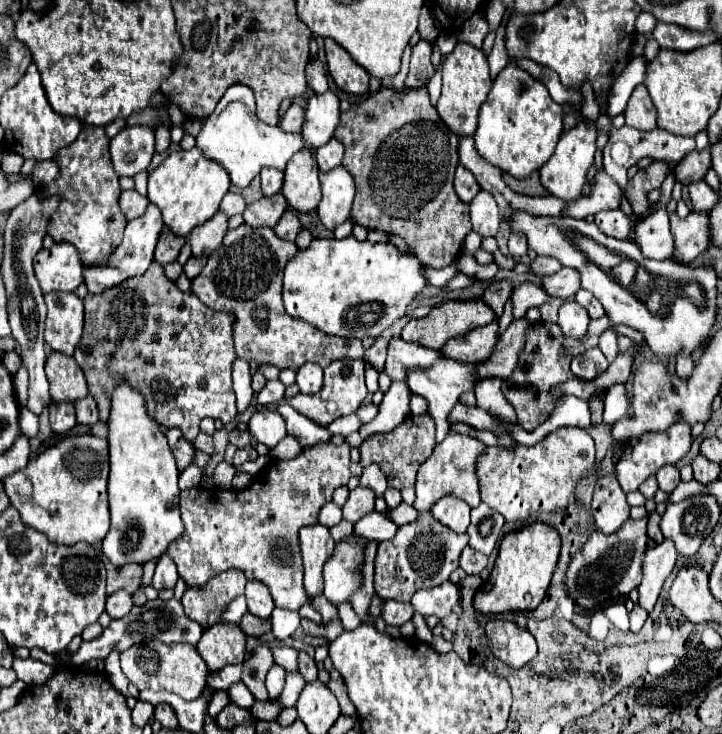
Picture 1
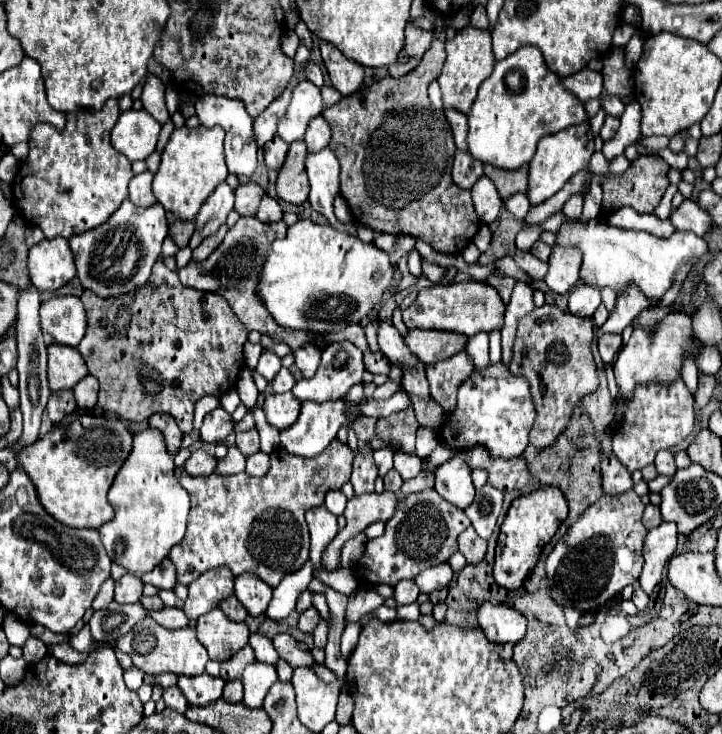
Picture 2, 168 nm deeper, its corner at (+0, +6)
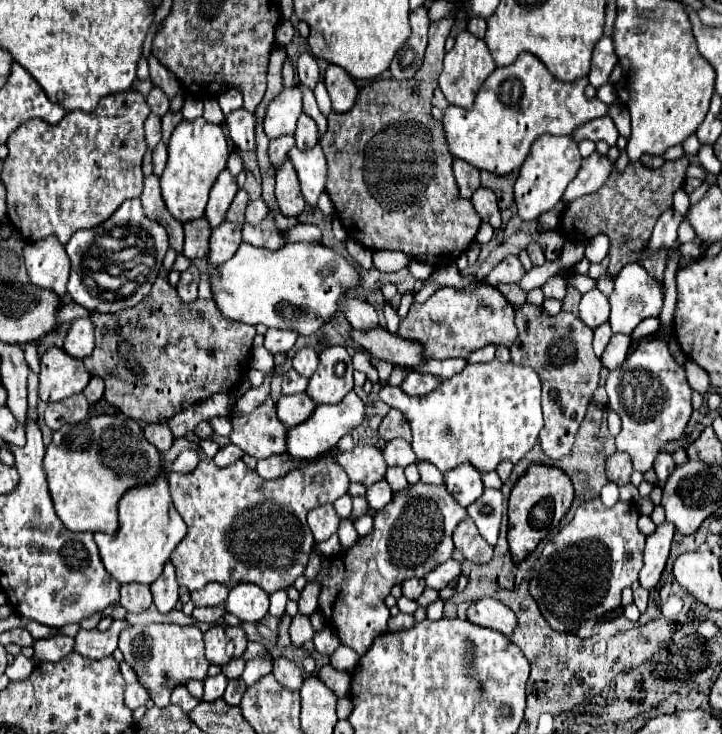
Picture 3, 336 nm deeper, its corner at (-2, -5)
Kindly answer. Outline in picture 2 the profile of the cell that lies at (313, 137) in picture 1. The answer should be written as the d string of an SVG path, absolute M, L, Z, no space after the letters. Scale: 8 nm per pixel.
M301 80L293 88L291 102L287 106L287 112L283 114L283 120L279 120L277 134L289 144L303 140L309 120L317 114L321 114L321 90L309 80Z

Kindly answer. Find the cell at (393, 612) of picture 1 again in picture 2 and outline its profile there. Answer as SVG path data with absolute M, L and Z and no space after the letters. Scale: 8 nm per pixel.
M401 580L395 586L395 600L397 604L411 604L415 602L419 596L419 588L415 584L415 580Z

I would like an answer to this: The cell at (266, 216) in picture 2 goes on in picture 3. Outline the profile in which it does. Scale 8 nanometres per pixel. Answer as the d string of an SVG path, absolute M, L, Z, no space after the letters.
M257 199L257 201L251 201L247 211L245 211L245 221L249 225L259 225L261 221L265 221L269 215L269 207L265 205L263 199Z

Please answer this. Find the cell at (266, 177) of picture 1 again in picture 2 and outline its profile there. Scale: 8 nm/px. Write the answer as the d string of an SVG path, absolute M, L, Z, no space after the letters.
M273 136L273 140L269 140L265 144L265 164L269 170L279 170L279 166L285 162L289 144L285 140L281 140L279 136Z

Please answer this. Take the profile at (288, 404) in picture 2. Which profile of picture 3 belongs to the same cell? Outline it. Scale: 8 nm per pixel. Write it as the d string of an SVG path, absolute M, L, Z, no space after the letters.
M303 393L303 395L291 395L291 397L281 397L277 401L277 417L279 421L291 429L303 423L315 409L315 403Z

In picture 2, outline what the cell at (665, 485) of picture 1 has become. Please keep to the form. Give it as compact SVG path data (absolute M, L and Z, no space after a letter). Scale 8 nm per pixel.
M671 450L657 452L657 456L655 456L655 466L657 466L657 472L659 472L659 474L673 476L675 470L677 470L675 460L673 460L673 452L671 452Z

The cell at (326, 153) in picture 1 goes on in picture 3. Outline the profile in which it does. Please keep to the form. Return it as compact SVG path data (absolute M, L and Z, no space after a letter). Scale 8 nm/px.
M305 113L299 119L297 131L295 131L295 139L297 139L297 149L301 149L301 151L311 149L311 147L315 147L319 143L317 123L311 117L307 117Z

